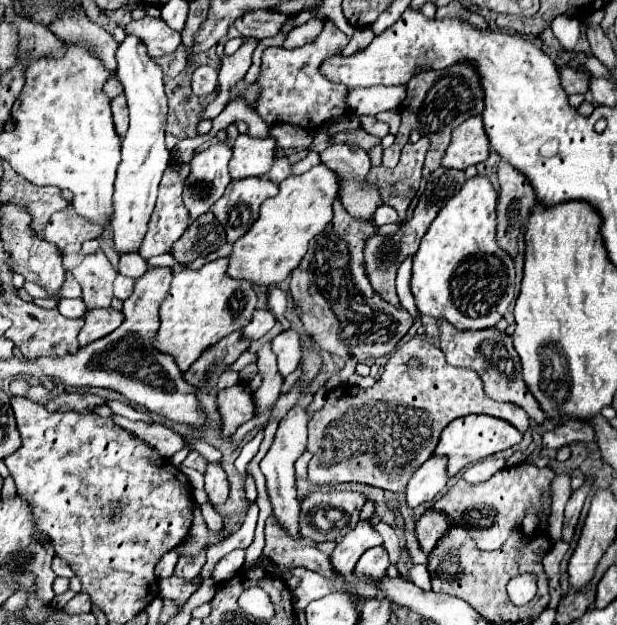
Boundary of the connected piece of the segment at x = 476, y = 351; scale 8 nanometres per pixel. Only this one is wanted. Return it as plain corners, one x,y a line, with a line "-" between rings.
436,320
436,322
440,328
440,348
452,366
476,370
480,374
480,378
484,382
484,390
490,398
494,398
498,402
518,404
536,422
546,420
546,414
540,410
536,398
528,392
528,388
522,380
520,358
512,346
512,338
508,334
504,334
496,328
490,328
490,330
456,330
456,326
452,326
448,322
440,322
440,320

